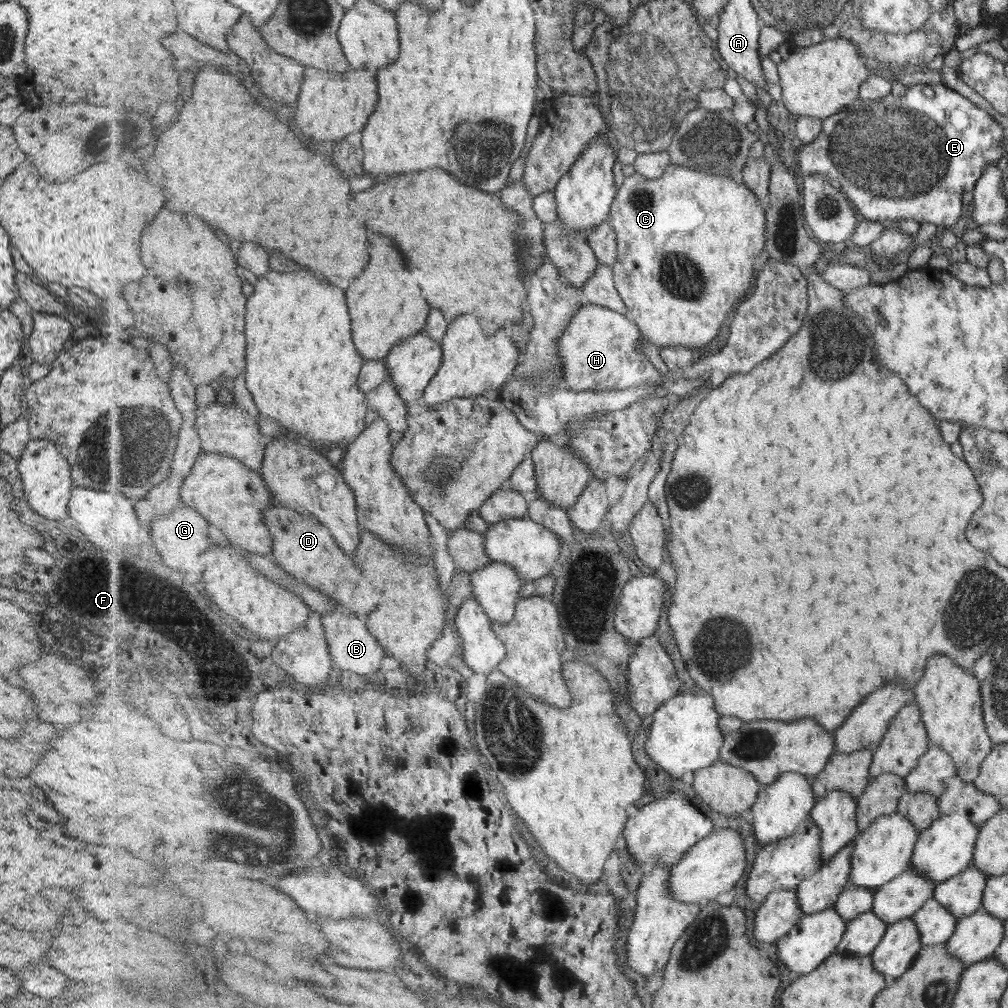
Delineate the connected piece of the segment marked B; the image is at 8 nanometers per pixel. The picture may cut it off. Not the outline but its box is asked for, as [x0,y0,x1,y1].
[323,612,387,678]

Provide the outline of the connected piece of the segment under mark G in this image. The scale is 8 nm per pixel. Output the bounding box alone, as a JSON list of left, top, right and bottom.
[150,505,209,584]

